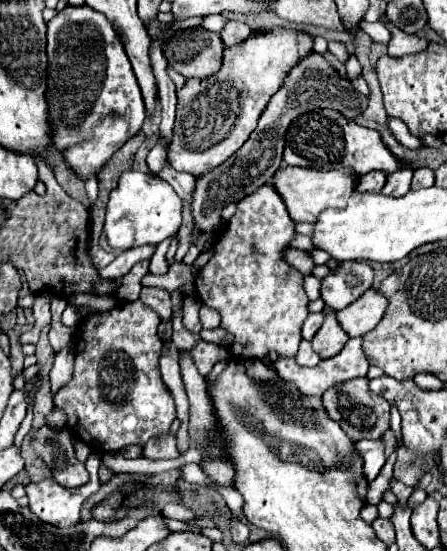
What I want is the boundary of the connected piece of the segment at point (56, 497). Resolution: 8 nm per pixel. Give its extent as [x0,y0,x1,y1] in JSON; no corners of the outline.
[26,453,101,528]

